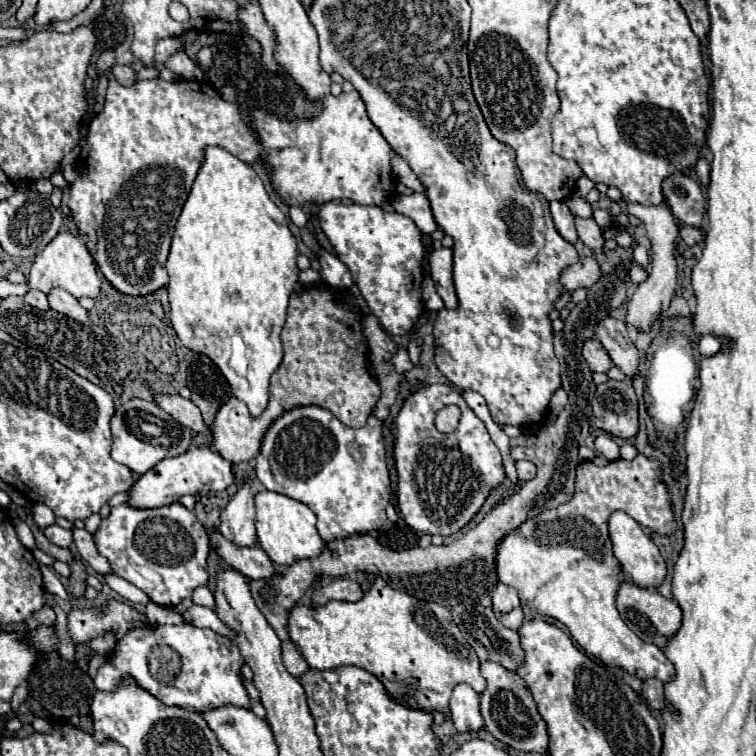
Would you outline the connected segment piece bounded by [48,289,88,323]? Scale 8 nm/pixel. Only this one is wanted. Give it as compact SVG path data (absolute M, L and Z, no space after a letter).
M54 289L54 291L48 295L48 301L50 301L50 307L52 307L56 313L62 313L62 315L66 315L68 319L74 319L74 321L78 321L78 323L86 323L86 321L88 321L86 309L82 309L80 303L78 303L78 299L74 299L68 291Z

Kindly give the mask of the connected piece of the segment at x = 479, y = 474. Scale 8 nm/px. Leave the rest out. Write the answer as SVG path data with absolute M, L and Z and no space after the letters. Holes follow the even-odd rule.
M428 385L416 393L412 393L402 409L396 415L398 431L394 445L394 461L398 471L398 511L402 519L418 533L418 535L454 535L464 529L480 511L484 501L502 485L506 479L502 457L498 447L492 443L484 423L474 415L474 411L466 405L462 395L454 391L450 385ZM458 403L462 417L454 433L440 433L434 427L434 417L438 409L444 405Z

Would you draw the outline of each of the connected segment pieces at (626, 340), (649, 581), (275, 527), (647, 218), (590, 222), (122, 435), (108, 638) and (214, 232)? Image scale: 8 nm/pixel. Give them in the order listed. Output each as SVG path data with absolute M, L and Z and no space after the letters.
M604 319L596 327L596 341L602 343L602 347L612 357L612 363L628 377L634 379L638 375L638 349L632 343L628 329L618 319Z
M614 511L610 515L610 539L614 545L614 555L622 563L624 573L634 581L638 587L660 587L666 577L666 563L654 545L654 541L648 537L648 533L626 513Z
M262 489L256 493L256 531L258 543L266 555L278 565L292 565L298 559L318 557L324 551L324 541L316 529L316 515L312 509L296 499Z
M662 201L658 205L638 205L638 203L634 203L634 205L628 205L628 211L630 211L630 215L638 217L646 225L648 239L652 243L648 277L646 277L646 281L642 281L638 285L638 289L632 295L630 305L628 305L628 323L646 331L646 329L652 327L652 323L656 319L662 317L662 313L670 305L670 299L674 297L674 291L676 291L676 285L678 285L678 281L676 281L678 265L676 265L676 257L674 257L674 247L676 247L676 239L678 239L680 229L678 229L676 217L672 215L666 201Z
M576 217L576 229L578 229L578 237L588 245L592 247L594 251L600 251L602 245L604 245L604 239L602 239L602 231L600 227L596 225L594 219L580 219Z
M130 399L116 407L116 413L110 421L112 427L112 457L114 461L126 465L134 473L142 475L150 471L156 463L160 463L166 457L176 457L188 451L192 443L192 431L188 427L182 427L172 415L166 415L156 403L142 401L142 399Z
M108 631L108 633L100 635L100 637L94 637L90 641L90 647L100 655L108 655L114 649L114 645L116 645L116 635L112 631Z
M206 147L192 191L176 221L166 261L166 271L170 275L170 321L188 349L208 355L218 365L234 397L248 405L252 417L258 417L266 409L268 381L282 361L280 331L286 321L290 293L300 273L296 257L298 245L288 229L288 219L266 193L254 167L222 147Z

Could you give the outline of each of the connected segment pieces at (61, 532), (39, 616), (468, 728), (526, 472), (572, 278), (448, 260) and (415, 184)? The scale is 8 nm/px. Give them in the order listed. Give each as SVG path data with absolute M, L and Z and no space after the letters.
M58 525L46 527L46 529L44 529L44 535L46 535L54 545L58 545L58 547L68 547L68 545L72 543L72 533L66 531L66 529L62 529L62 527L58 527Z
M44 605L44 609L38 611L38 613L30 619L30 623L32 623L32 625L28 625L30 629L40 627L40 625L56 625L56 615L54 615L54 611L52 611L48 605Z
M462 683L454 687L450 697L450 719L460 733L476 733L484 727L482 715L480 715L480 701L476 691Z
M518 461L516 469L518 469L518 475L520 475L520 481L530 481L536 475L536 467L530 461Z
M584 257L576 265L568 267L560 279L564 291L576 291L578 287L592 287L600 279L600 265L596 257Z
M442 247L438 251L432 251L428 263L430 263L430 271L432 271L436 291L442 297L446 309L456 309L458 297L456 297L454 281L452 281L452 249Z
M394 155L392 157L392 167L394 167L394 177L400 183L404 183L406 187L410 187L414 191L426 191L426 187L422 185L422 181L414 175L414 171L410 169L410 165L400 155Z

